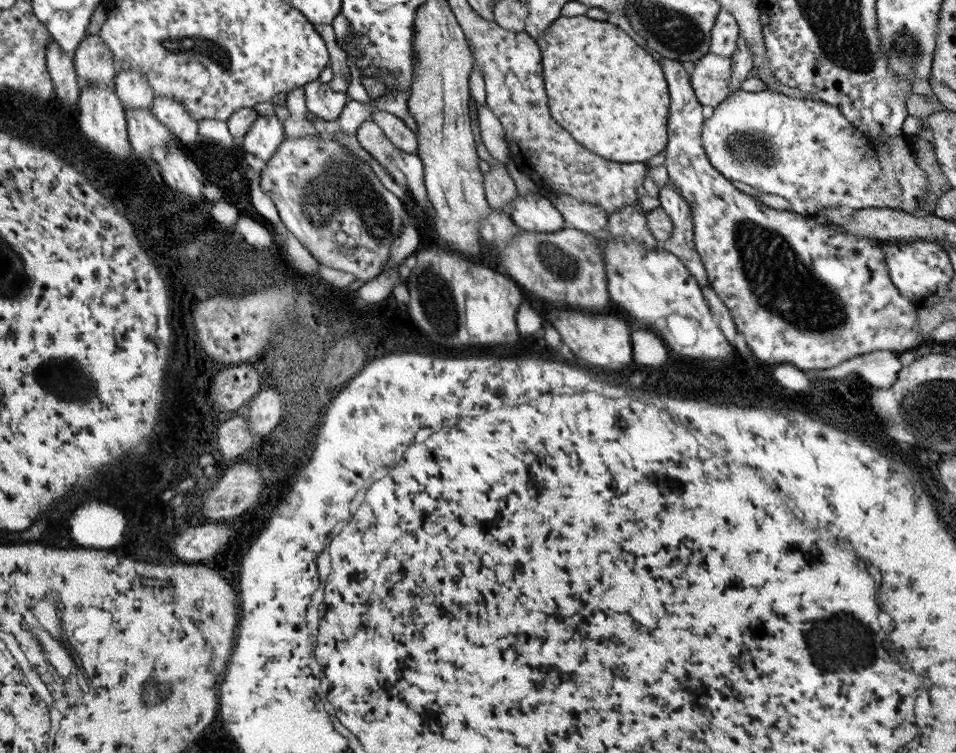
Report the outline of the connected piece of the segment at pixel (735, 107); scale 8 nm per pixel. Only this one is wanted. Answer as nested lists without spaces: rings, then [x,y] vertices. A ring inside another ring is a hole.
[[[740,89],[728,95],[714,109],[714,114],[704,120],[702,147],[710,164],[724,179],[781,196],[790,203],[791,211],[802,215],[816,216],[821,208],[831,206],[847,206],[853,210],[891,208],[916,215],[927,196],[926,172],[916,162],[907,136],[888,138],[884,146],[876,144],[860,134],[838,107],[815,99],[793,98],[768,89],[759,92]]]

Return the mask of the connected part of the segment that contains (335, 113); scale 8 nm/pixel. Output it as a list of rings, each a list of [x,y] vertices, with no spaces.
[[[319,78],[301,87],[304,89],[306,109],[326,121],[338,120],[344,106],[349,104],[347,93],[334,92],[329,83],[322,83]]]

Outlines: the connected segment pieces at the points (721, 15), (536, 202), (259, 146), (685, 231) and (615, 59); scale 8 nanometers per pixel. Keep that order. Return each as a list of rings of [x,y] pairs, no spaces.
[[[720,9],[714,26],[710,29],[709,52],[731,58],[731,54],[737,49],[736,39],[739,34],[740,29],[734,15],[730,11]]]
[[[538,193],[518,195],[512,202],[511,220],[514,226],[530,232],[556,232],[565,227],[558,209]]]
[[[259,115],[244,134],[243,150],[267,161],[284,142],[284,138],[284,126],[276,116]]]
[[[670,180],[664,188],[660,188],[659,200],[660,207],[665,210],[673,222],[673,233],[663,243],[664,249],[684,263],[684,266],[692,273],[700,286],[710,285],[706,269],[694,245],[693,216],[690,205]]]
[[[587,15],[573,17],[558,17],[548,28],[545,35],[533,37],[537,45],[541,48],[542,68],[544,77],[544,90],[548,95],[550,113],[552,119],[570,132],[572,138],[590,152],[619,163],[638,163],[646,162],[652,156],[662,151],[666,152],[668,144],[668,116],[670,116],[671,96],[669,95],[668,83],[665,79],[663,68],[660,62],[656,61],[640,44],[637,44],[626,32],[622,31],[617,25],[608,23],[604,20],[589,18]]]

